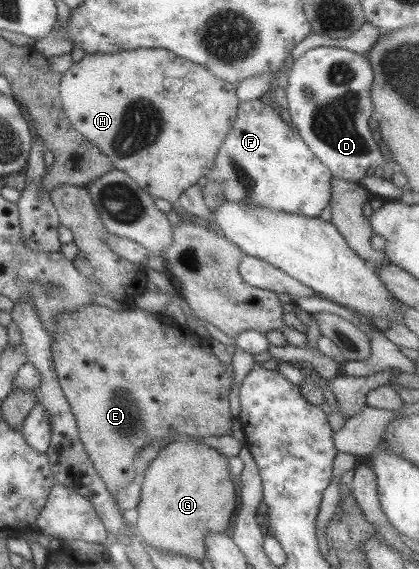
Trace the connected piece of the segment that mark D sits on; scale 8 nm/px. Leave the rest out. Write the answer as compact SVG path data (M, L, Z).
M319 46L306 50L292 61L287 89L284 91L291 123L295 125L305 145L317 159L321 160L322 165L329 169L332 177L356 184L366 173L371 173L371 169L381 169L383 178L388 180L397 171L395 161L381 154L379 145L375 143L371 135L368 123L373 111L369 95L371 83L373 83L373 70L364 54L358 54L343 47Z

